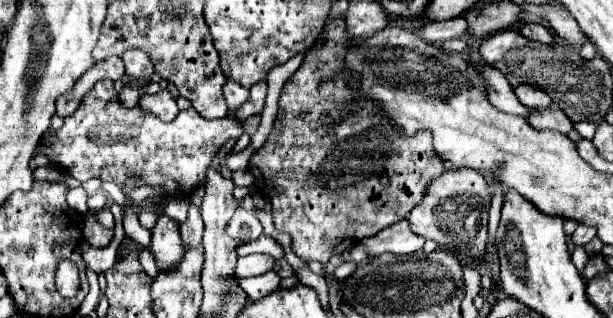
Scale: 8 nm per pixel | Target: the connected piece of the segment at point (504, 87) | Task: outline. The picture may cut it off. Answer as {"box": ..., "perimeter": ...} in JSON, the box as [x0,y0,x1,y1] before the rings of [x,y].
{"box":[479,66,533,116],"perimeter":[[[479,66],[485,82],[487,82],[487,96],[489,96],[489,102],[497,108],[497,110],[503,110],[507,114],[515,114],[515,116],[529,116],[533,110],[525,104],[521,104],[515,94],[513,94],[513,88],[511,84],[507,82],[507,78],[491,68],[491,66]]]}

